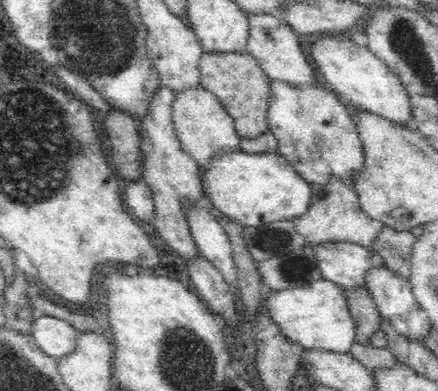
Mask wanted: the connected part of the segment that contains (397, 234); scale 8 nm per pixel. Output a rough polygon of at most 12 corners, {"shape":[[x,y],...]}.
{"shape":[[382,224],[370,246],[384,266],[412,278],[418,240]]}

